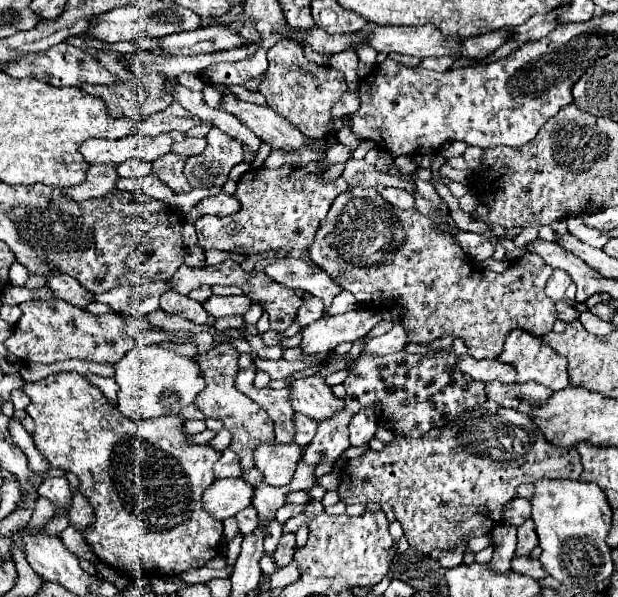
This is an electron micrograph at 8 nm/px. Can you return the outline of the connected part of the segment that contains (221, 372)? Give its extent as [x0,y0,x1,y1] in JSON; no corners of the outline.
[196,344,274,468]

